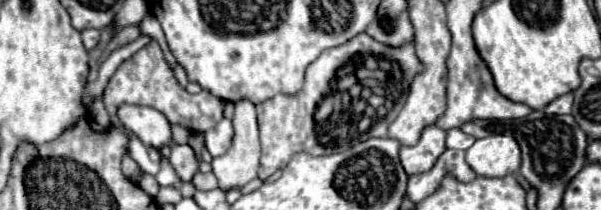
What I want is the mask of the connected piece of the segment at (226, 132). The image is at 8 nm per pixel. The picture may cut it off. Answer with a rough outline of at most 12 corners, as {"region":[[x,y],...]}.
{"region":[[222,119],[206,131],[206,149],[220,157],[232,143],[232,123]]}

